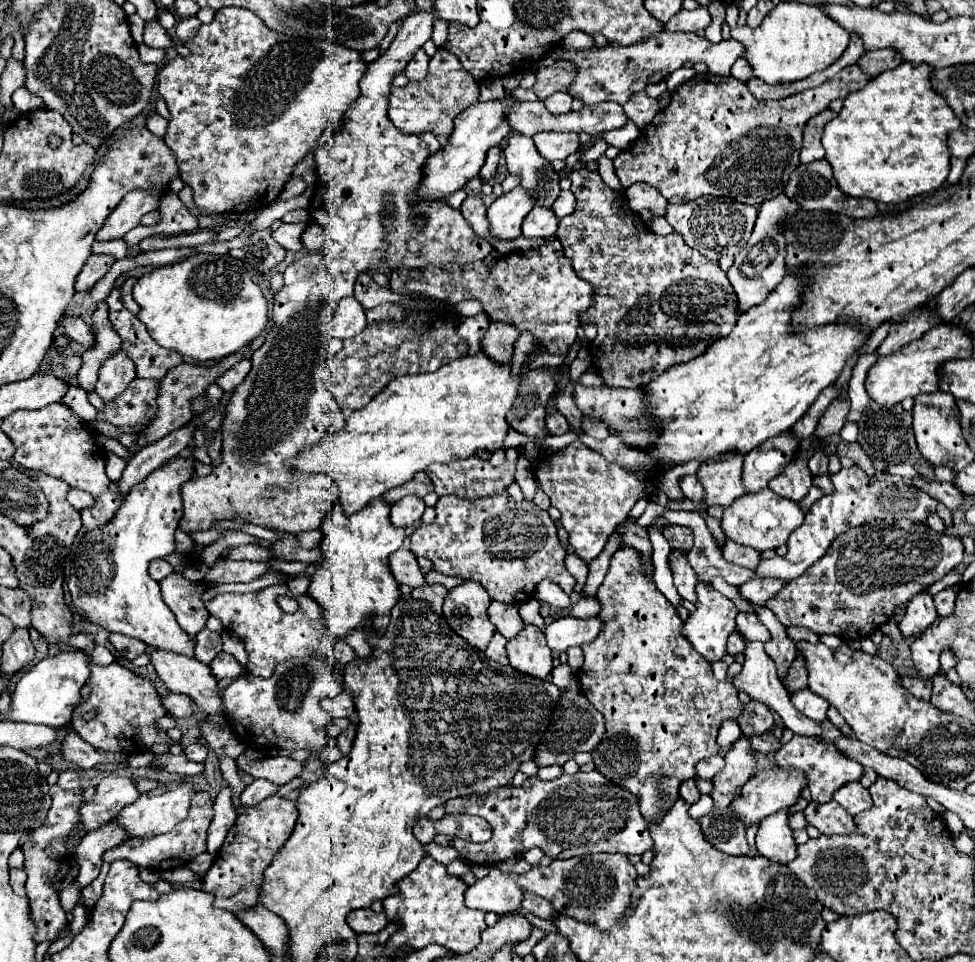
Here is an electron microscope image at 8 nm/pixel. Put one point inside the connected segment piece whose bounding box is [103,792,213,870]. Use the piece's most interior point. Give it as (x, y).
(187, 840)

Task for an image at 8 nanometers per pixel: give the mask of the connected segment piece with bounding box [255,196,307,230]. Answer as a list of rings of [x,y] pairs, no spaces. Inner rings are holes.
[[[297,196],[297,198],[293,198],[293,200],[277,200],[277,202],[265,206],[265,208],[259,212],[257,220],[255,220],[255,230],[271,228],[271,224],[273,224],[275,220],[281,220],[285,212],[295,210],[295,208],[307,208],[307,198],[305,198],[305,196]]]

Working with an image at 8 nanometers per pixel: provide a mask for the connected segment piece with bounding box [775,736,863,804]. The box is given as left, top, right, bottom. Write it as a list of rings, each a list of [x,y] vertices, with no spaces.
[[[793,736],[783,748],[775,754],[775,762],[781,768],[799,768],[807,776],[807,788],[811,790],[813,802],[829,802],[833,792],[847,782],[857,782],[863,776],[863,766],[851,758],[847,758],[843,752],[835,750],[835,746],[829,746],[829,742],[819,742],[819,738],[803,738]]]

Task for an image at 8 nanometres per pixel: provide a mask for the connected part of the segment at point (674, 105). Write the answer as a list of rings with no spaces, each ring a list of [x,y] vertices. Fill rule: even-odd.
[[[853,64],[843,68],[835,78],[823,82],[819,88],[811,88],[783,100],[759,102],[747,90],[747,84],[733,76],[695,76],[691,82],[681,84],[673,92],[671,104],[665,110],[657,112],[651,124],[641,130],[641,136],[637,140],[629,148],[619,152],[619,156],[613,160],[615,172],[623,188],[635,182],[647,182],[655,186],[671,204],[691,202],[699,196],[711,194],[759,206],[761,202],[779,196],[787,186],[791,172],[799,166],[799,150],[807,120],[829,108],[833,100],[843,100],[849,92],[861,90],[867,82],[869,76],[863,74],[857,64]]]

